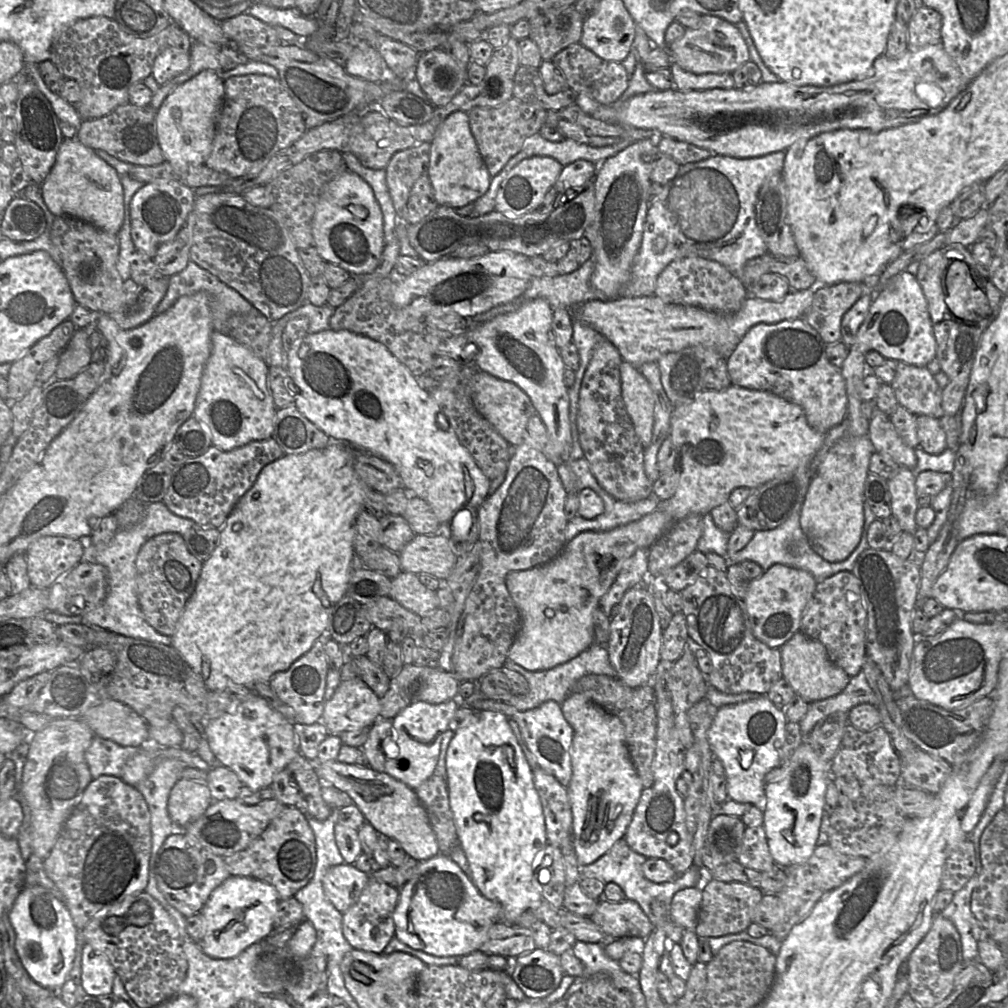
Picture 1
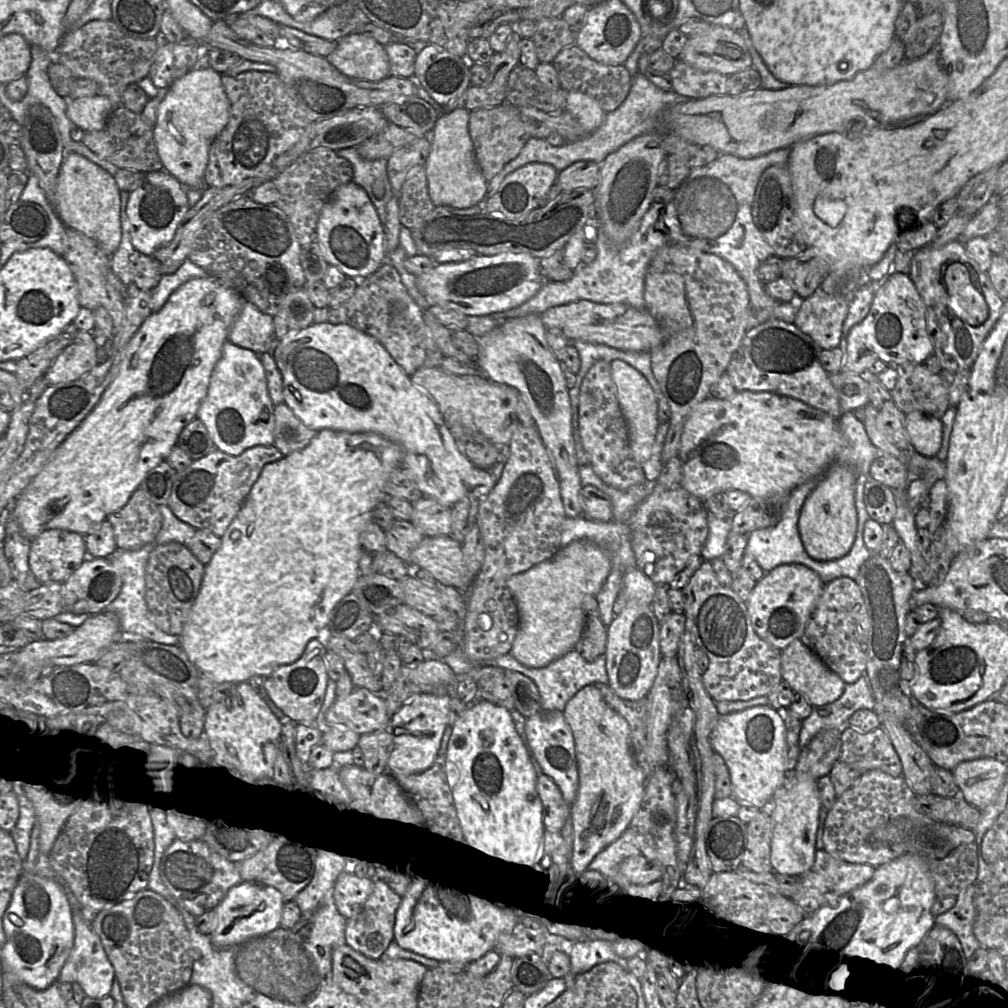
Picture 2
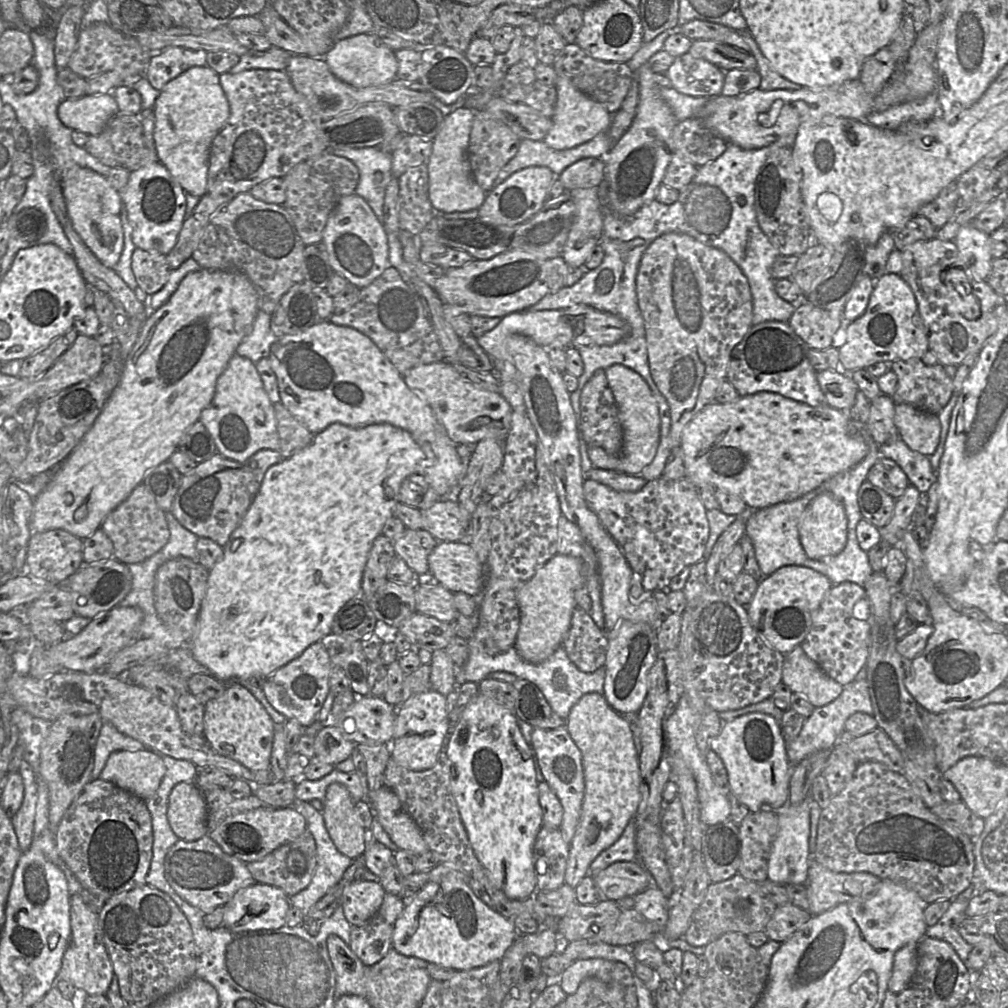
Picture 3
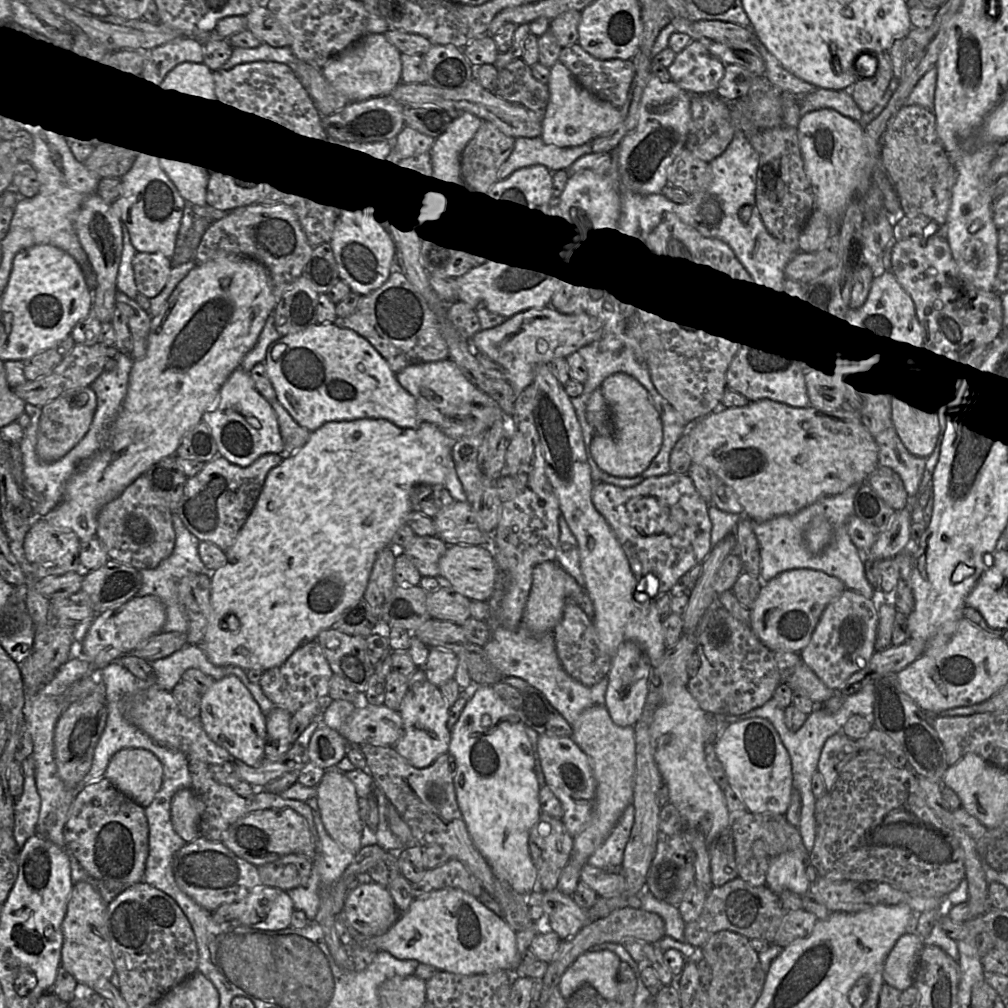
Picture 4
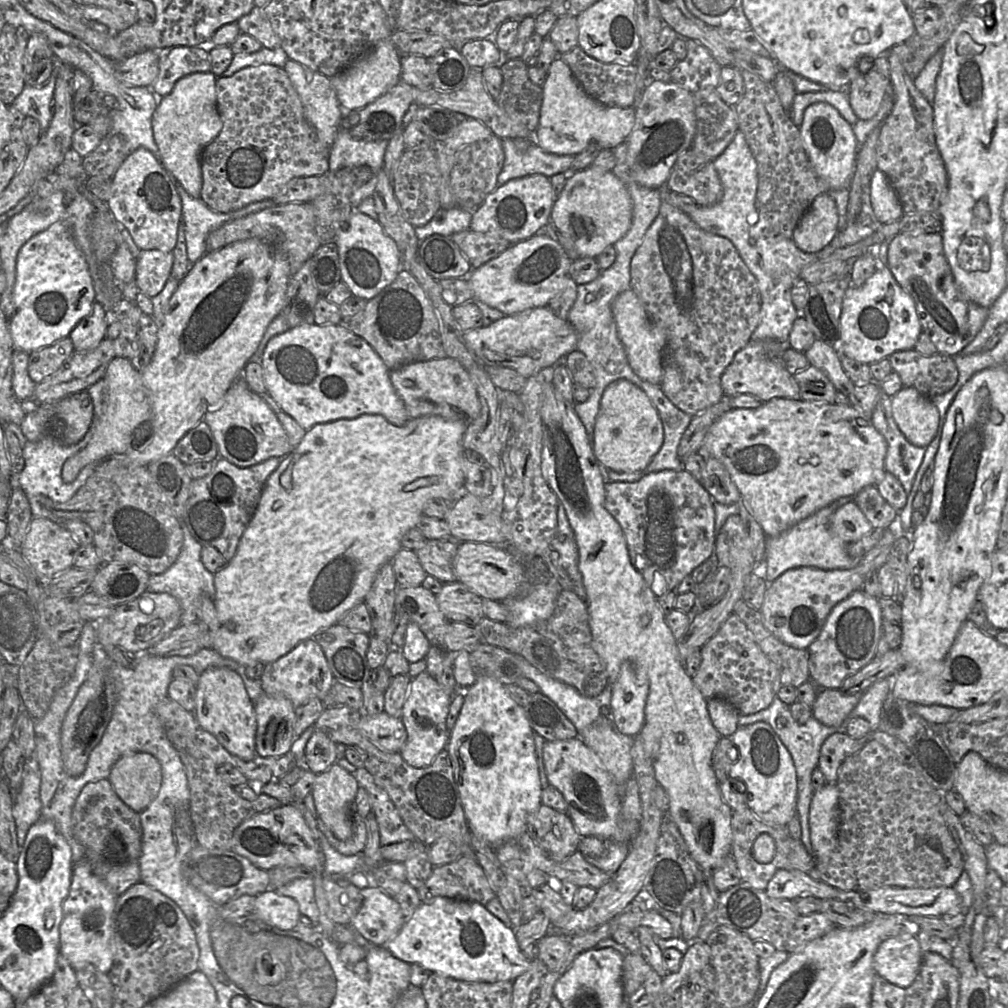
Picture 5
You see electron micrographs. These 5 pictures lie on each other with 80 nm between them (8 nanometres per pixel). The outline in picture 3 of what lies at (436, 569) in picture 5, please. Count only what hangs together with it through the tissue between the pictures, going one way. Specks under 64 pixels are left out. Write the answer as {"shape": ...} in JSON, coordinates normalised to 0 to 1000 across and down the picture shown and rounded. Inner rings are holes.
{"shape":[[[406,524],[389,537],[394,553],[400,555],[413,571],[426,567],[425,552],[434,539],[426,528]]]}

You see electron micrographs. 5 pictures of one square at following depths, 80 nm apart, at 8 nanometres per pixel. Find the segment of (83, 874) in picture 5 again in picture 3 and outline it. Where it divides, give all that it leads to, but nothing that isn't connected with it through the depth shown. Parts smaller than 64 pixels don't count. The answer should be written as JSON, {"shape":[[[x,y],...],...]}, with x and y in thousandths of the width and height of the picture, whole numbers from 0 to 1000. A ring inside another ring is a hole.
{"shape":[[[78,887],[69,889],[70,933],[56,968],[56,973],[66,972],[75,981],[83,982],[88,988],[104,988],[113,968],[112,958],[102,934],[97,907],[82,894]]]}

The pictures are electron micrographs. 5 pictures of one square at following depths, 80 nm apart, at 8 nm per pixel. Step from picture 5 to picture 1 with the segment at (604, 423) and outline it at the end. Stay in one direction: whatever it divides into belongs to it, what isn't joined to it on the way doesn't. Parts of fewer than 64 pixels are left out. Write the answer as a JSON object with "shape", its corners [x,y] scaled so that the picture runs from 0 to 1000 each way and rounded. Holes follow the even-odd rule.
{"shape":[[[621,358],[615,361],[616,392],[622,411],[639,445],[644,442],[649,423],[649,390],[636,369]]]}

